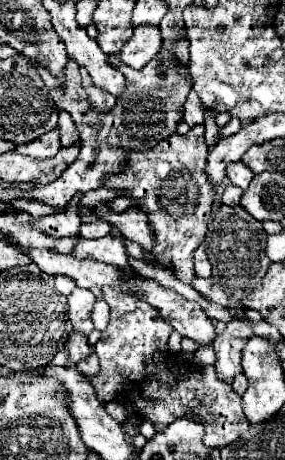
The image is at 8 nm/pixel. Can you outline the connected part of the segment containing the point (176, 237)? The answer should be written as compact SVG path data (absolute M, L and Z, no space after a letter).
M197 124L189 134L171 134L149 150L127 150L127 162L121 172L105 174L103 186L121 190L133 200L133 208L143 210L153 224L153 248L143 258L157 266L169 266L183 284L193 282L193 252L201 246L211 218L217 186L205 172L207 166L205 126Z

